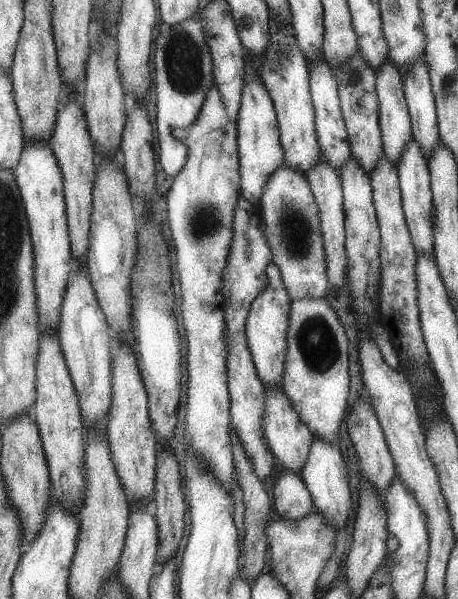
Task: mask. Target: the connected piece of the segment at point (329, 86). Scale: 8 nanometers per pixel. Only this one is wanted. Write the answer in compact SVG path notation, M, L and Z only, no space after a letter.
M312 57L312 61L307 61L307 73L319 152L322 153L324 161L338 173L340 167L344 165L344 161L348 161L351 154L349 153L348 137L339 106L337 83L332 71L330 71L330 65L324 61L323 57Z

